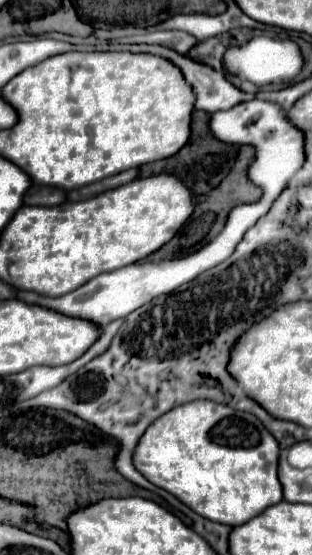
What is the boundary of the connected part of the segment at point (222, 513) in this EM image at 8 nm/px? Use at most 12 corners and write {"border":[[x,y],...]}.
{"border":[[190,401],[132,463],[236,527],[282,501],[280,447],[254,415]]}

